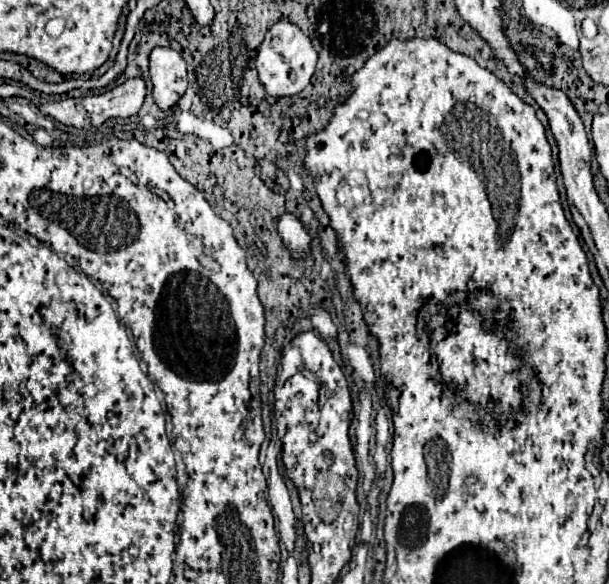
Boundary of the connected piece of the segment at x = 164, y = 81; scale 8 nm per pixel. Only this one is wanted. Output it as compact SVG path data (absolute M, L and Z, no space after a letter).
M156 47L150 55L150 79L152 79L152 95L154 95L154 101L156 105L162 109L162 111L168 111L172 109L178 99L184 95L186 87L188 87L188 77L186 77L186 61L182 59L182 55L174 49L166 49L166 47Z

